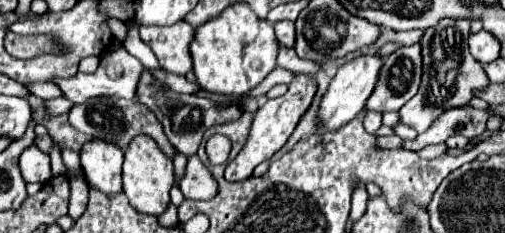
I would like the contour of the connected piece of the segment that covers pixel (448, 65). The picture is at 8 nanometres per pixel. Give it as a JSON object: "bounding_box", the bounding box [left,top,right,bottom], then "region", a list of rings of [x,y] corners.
{"bounding_box":[399,23,489,133],"region":[[[453,23],[451,27],[431,27],[425,31],[421,39],[423,47],[423,81],[419,93],[409,99],[401,109],[399,117],[405,125],[413,127],[417,133],[423,133],[431,127],[431,123],[447,109],[447,107],[461,107],[473,99],[475,89],[483,89],[489,85],[487,73],[483,65],[469,53],[467,47],[469,39],[469,23]]]}

